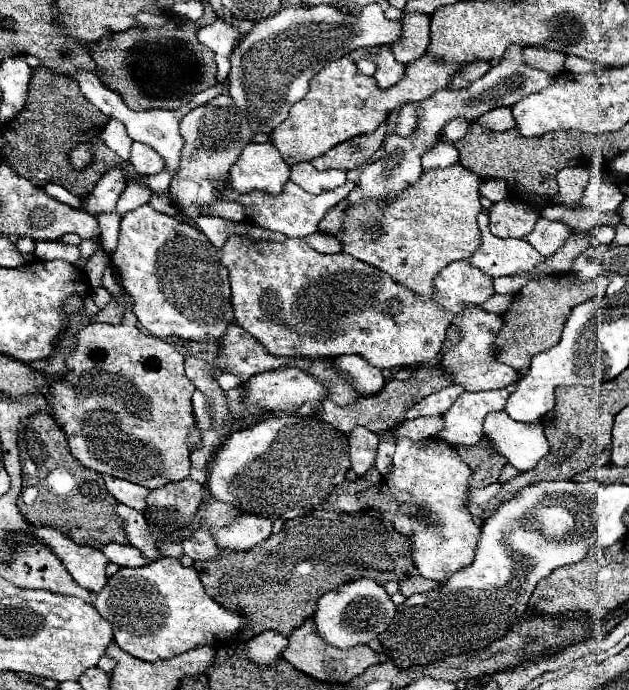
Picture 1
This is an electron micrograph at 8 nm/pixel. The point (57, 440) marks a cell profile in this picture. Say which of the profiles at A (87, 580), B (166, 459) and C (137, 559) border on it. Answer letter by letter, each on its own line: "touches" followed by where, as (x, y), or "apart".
A: touches (69, 537)
B: touches (70, 449)
C: touches (115, 542)

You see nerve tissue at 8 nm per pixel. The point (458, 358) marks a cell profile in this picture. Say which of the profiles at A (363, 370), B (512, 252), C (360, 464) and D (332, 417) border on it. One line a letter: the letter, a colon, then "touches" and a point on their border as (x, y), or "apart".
A: apart
B: apart
C: apart
D: touches (444, 373)

